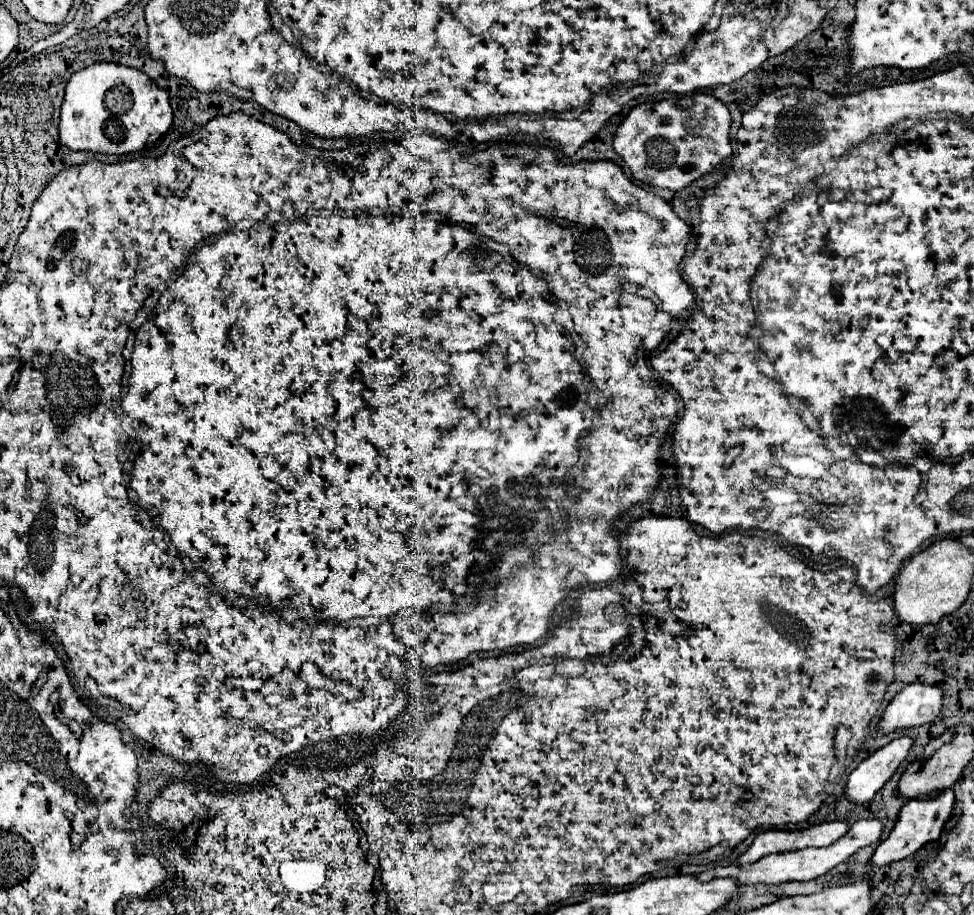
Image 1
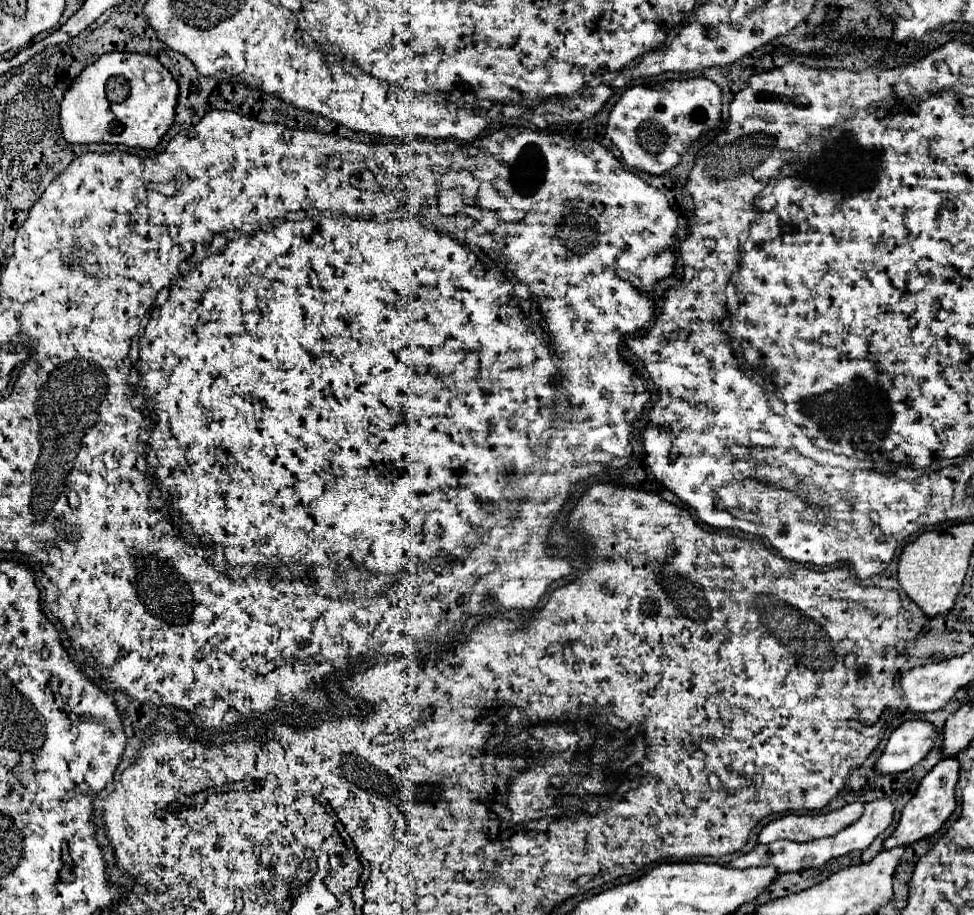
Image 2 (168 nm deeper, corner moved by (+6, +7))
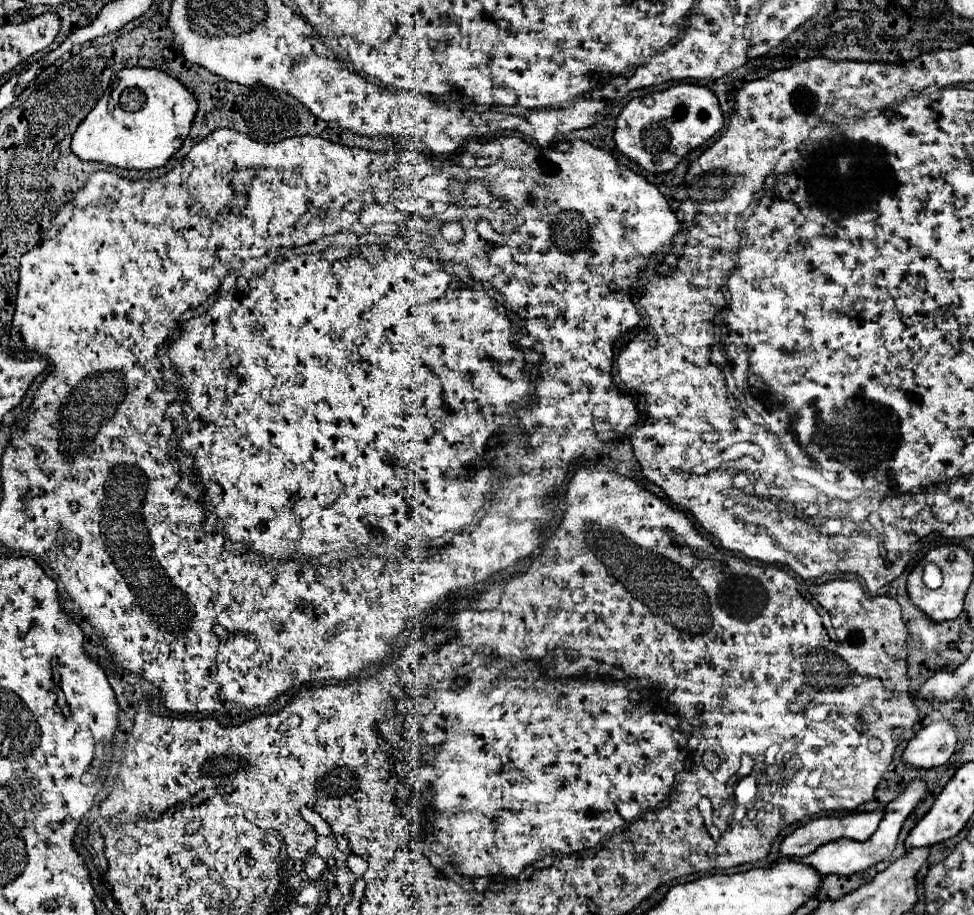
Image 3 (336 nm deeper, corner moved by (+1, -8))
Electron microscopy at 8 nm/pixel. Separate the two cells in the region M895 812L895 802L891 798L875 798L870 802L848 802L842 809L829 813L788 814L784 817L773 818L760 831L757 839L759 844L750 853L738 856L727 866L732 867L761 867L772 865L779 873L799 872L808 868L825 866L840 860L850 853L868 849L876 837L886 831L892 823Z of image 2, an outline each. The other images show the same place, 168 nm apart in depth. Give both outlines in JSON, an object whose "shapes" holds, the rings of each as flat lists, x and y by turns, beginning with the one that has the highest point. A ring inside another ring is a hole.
{"shapes":[[[875,798,870,802,865,802,865,811,860,819,854,821,842,831,832,835,831,837,821,837,821,839,814,839,814,841,807,842,793,842,788,840,778,840,770,844,758,844,750,851,750,853,738,856,732,863,727,863,727,866,732,867,761,867,772,865,778,869,779,873,799,872,808,868,817,868,825,866,840,860,843,856,848,856,850,853,861,852,868,849,876,837,886,831,888,825,892,823,895,812,895,802,891,798]],[[848,802,842,809,829,813,788,814,773,818,760,831,757,839,759,844,770,844,778,840,793,842,814,841,821,837,831,837,848,825,860,819,865,811,865,802]]]}

